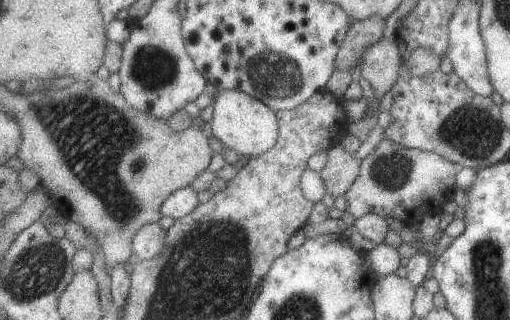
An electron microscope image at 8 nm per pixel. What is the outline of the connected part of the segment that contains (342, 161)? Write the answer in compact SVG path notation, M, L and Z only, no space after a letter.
M340 144L328 151L328 162L320 176L325 189L334 198L344 196L360 174L361 159L344 150Z

